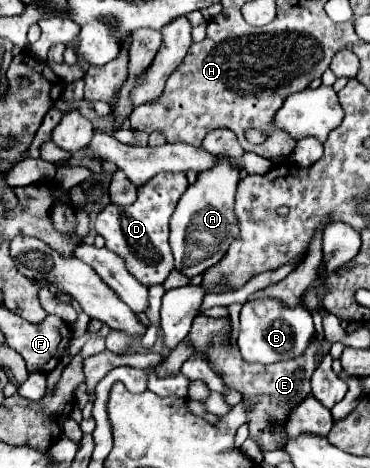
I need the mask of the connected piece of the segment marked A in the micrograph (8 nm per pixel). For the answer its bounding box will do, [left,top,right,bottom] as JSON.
[169,157,239,277]

